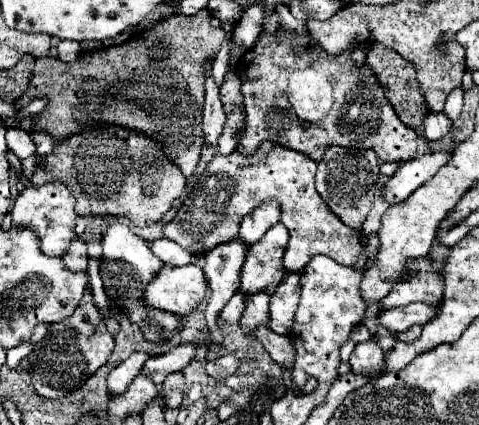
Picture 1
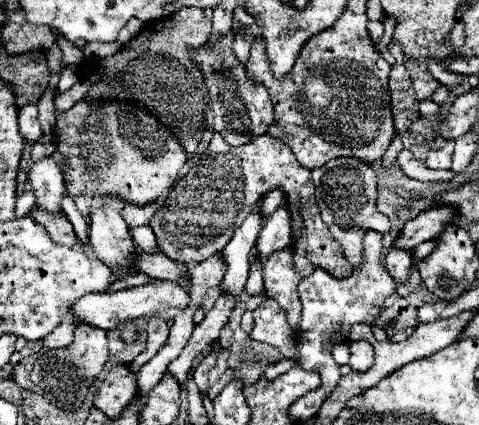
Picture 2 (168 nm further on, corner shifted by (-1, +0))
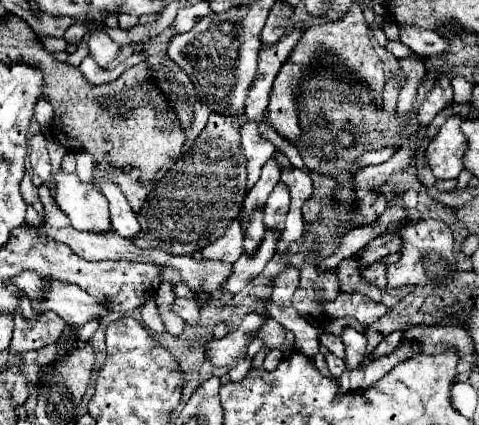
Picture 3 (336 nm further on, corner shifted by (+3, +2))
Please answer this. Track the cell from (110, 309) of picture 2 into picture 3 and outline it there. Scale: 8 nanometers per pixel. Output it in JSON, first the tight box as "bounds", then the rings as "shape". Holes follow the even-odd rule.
{"bounds":[10,272,108,326],"shape":[[[22,272],[22,274],[16,274],[14,278],[10,278],[10,282],[14,282],[14,286],[18,286],[18,290],[22,290],[26,294],[26,298],[30,298],[34,310],[40,314],[40,312],[56,312],[66,324],[72,324],[72,326],[84,326],[90,318],[102,318],[104,314],[108,314],[108,306],[94,300],[90,294],[86,294],[80,286],[74,286],[74,284],[64,284],[64,282],[54,282],[52,278],[46,280],[46,278],[38,278],[38,274],[34,272]]]}

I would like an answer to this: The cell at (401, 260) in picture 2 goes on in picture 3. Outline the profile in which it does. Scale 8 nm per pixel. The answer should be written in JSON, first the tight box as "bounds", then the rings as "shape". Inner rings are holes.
{"bounds":[362,262,386,290],"shape":[[[374,262],[366,268],[366,274],[362,274],[362,278],[366,278],[366,282],[374,284],[380,290],[386,290],[386,264]]]}

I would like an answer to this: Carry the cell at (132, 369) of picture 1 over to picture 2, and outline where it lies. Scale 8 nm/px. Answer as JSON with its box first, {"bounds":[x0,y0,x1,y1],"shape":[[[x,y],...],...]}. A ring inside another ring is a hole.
{"bounds":[130,318,168,374],"shape":[[[150,318],[148,322],[148,342],[146,342],[146,350],[142,354],[138,354],[132,362],[130,362],[130,370],[136,374],[166,342],[168,338],[168,324],[162,318]]]}

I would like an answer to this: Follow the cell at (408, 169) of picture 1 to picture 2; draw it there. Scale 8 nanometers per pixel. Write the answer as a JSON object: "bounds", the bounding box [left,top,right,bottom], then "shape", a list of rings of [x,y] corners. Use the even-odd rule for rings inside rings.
{"bounds":[426,140,454,170],"shape":[[[448,140],[444,144],[444,148],[440,150],[430,150],[428,152],[428,160],[426,160],[426,166],[428,168],[442,168],[442,170],[450,170],[452,166],[452,154],[454,154],[454,140]]]}

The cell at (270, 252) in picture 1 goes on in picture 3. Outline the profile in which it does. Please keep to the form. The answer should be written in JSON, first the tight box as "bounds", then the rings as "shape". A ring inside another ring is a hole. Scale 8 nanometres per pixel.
{"bounds":[264,182,290,232],"shape":[[[280,182],[268,196],[266,204],[264,204],[264,224],[268,230],[278,230],[282,232],[286,214],[288,214],[288,206],[290,206],[290,194],[286,190],[286,184]]]}

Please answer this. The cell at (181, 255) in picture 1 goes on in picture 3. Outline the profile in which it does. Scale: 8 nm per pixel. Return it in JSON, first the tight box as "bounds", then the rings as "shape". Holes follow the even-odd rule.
{"bounds":[96,180,140,238],"shape":[[[96,180],[96,184],[100,186],[100,192],[106,196],[108,204],[110,204],[112,230],[118,236],[134,238],[140,232],[140,224],[136,220],[136,214],[130,210],[130,204],[128,204],[126,196],[122,194],[120,186],[110,180]]]}

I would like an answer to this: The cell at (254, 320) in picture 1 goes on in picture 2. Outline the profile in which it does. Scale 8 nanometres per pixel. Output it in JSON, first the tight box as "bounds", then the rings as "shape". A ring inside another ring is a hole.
{"bounds":[246,258,264,296],"shape":[[[256,258],[250,260],[250,276],[246,282],[246,292],[250,296],[260,296],[264,294],[264,284],[262,284],[262,264],[258,264]]]}

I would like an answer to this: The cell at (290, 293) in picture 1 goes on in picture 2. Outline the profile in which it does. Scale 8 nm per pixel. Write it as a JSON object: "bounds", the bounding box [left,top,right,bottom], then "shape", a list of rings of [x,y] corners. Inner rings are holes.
{"bounds":[250,298,299,362],"shape":[[[266,298],[254,310],[254,330],[250,338],[278,348],[284,354],[284,358],[294,362],[299,360],[296,336],[294,332],[290,332],[290,324],[286,322],[286,312],[282,312],[282,308],[278,308],[278,304],[270,298]]]}

